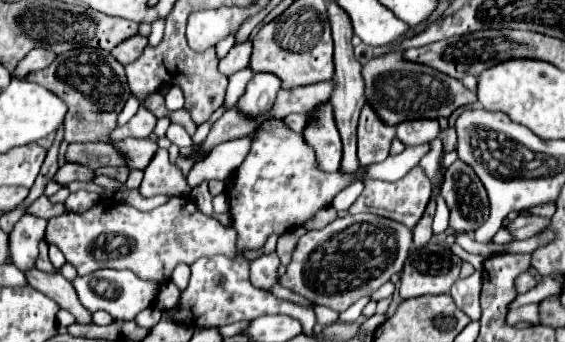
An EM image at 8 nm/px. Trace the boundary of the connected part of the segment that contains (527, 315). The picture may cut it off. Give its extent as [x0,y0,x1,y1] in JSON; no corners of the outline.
[506,303,538,325]

